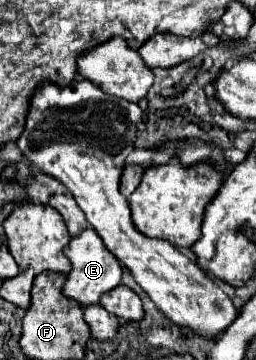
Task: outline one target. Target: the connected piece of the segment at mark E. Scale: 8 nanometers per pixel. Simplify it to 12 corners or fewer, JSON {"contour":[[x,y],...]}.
{"contour":[[92,230],[64,250],[64,296],[82,308],[122,280],[120,262]]}

